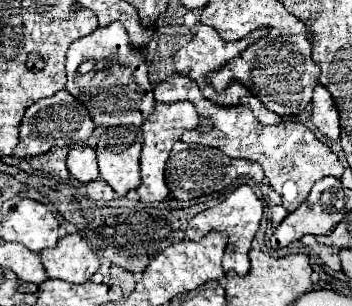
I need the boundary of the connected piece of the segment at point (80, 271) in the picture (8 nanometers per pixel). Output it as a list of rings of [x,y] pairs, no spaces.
[[[65,235],[59,239],[57,247],[41,251],[41,261],[51,279],[61,279],[69,283],[85,283],[99,269],[101,261],[79,235]]]

